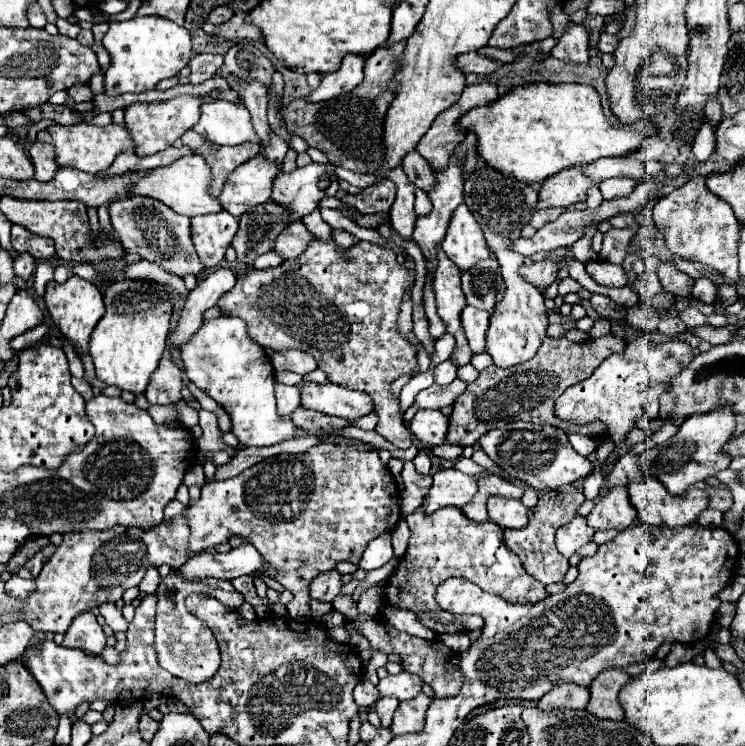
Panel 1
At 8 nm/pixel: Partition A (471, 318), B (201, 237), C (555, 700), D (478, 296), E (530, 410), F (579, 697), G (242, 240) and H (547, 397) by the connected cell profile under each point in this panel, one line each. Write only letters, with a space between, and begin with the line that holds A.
A
B
C F
D
E H
G

